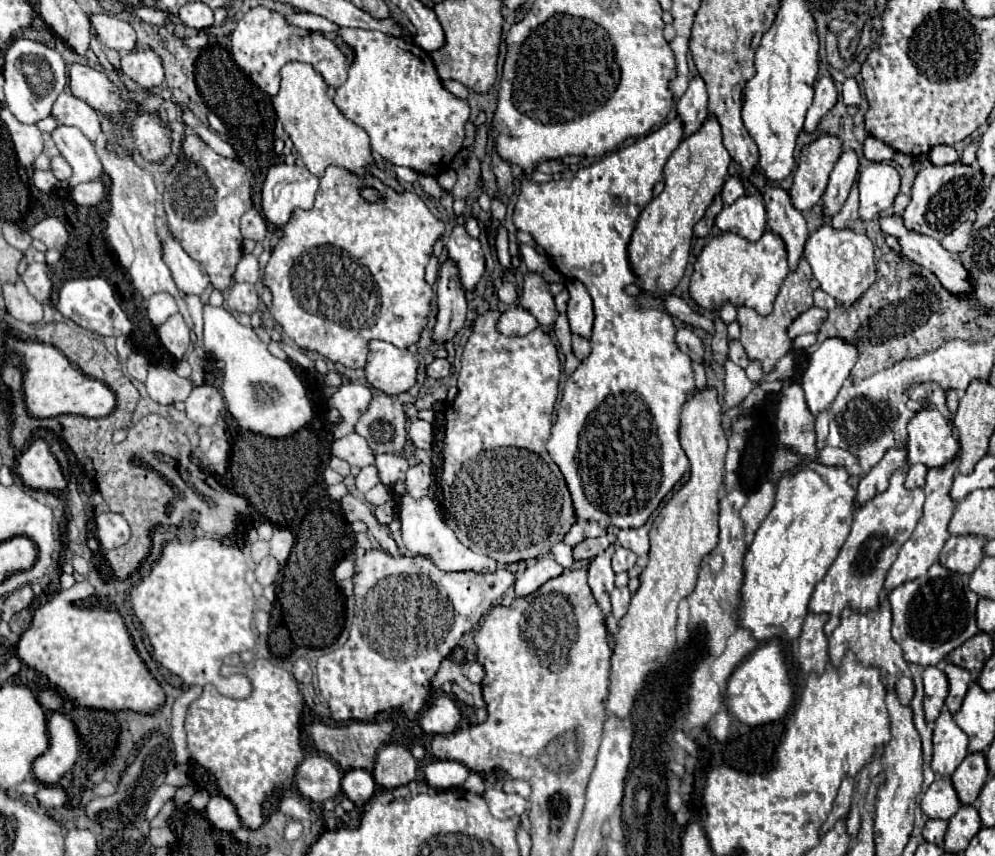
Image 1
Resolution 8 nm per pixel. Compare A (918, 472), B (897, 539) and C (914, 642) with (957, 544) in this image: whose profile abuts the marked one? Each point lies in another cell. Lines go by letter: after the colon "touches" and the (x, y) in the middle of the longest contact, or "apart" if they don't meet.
A: apart
B: apart
C: touches (952, 570)

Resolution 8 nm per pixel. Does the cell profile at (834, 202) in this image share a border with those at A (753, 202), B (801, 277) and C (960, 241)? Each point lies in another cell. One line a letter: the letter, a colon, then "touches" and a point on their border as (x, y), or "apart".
A: apart
B: apart
C: apart

